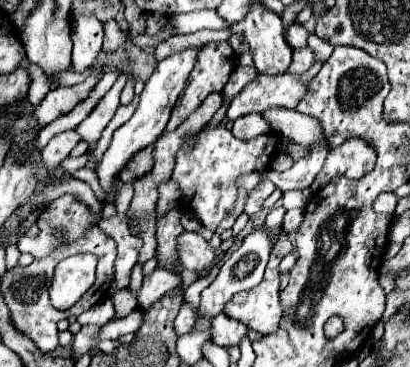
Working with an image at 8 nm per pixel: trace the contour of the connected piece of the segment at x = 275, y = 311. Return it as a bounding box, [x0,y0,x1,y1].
[225,255,282,333]

